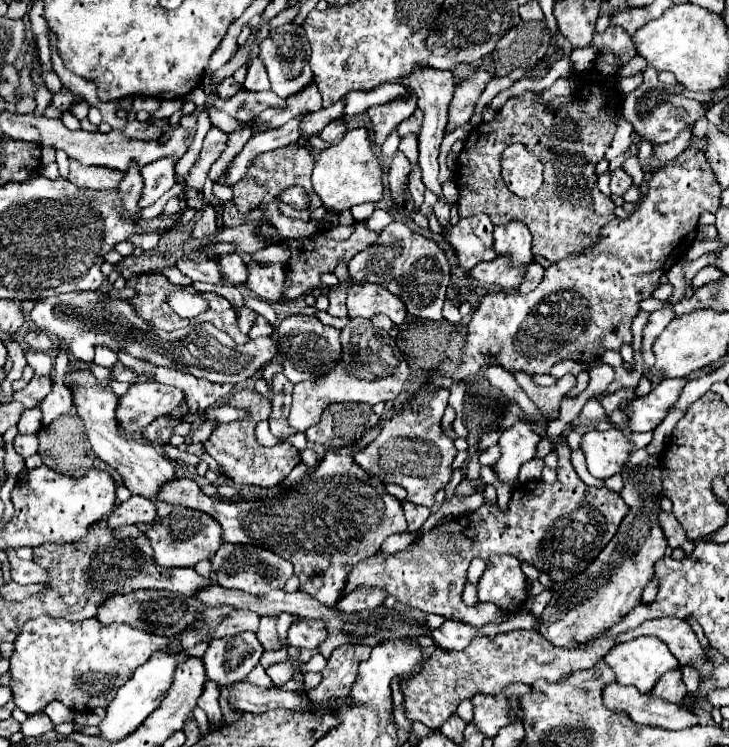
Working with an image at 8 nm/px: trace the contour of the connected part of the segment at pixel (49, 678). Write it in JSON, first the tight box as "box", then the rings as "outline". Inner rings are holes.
{"box":[10,615,170,715],"outline":[[[42,615],[38,619],[30,619],[24,623],[18,633],[14,645],[14,655],[10,657],[10,673],[12,673],[12,695],[16,707],[34,715],[42,711],[50,701],[60,701],[72,711],[92,711],[96,707],[108,707],[114,699],[116,691],[130,679],[136,667],[146,663],[152,653],[168,651],[170,637],[152,635],[146,631],[138,631],[126,625],[106,625],[102,627],[96,619],[86,619],[82,623],[70,623],[66,619],[54,619]]]}

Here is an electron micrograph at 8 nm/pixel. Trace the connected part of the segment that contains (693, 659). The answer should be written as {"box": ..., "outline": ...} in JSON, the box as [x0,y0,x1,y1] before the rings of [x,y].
{"box":[618,617,712,673],"outline":[[[662,617],[662,619],[652,619],[642,623],[640,627],[618,635],[618,643],[642,637],[642,635],[652,635],[652,637],[660,637],[670,651],[674,653],[676,659],[680,659],[682,665],[694,663],[702,669],[702,673],[710,671],[712,663],[706,663],[702,659],[702,647],[698,643],[698,637],[694,633],[694,629],[690,627],[690,623],[682,621],[682,619],[674,619],[674,617]]]}

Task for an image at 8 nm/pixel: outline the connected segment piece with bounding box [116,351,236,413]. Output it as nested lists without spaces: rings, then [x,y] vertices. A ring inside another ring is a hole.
[[[118,351],[116,355],[118,355],[118,361],[122,365],[126,365],[128,369],[132,369],[136,373],[144,373],[152,381],[168,383],[168,385],[182,389],[186,393],[186,403],[190,413],[204,411],[204,409],[228,399],[230,393],[236,389],[236,385],[232,385],[232,383],[212,383],[206,379],[198,379],[194,375],[188,375],[188,373],[178,373],[176,369],[156,367],[152,363],[138,361],[136,357],[126,355],[124,351]]]

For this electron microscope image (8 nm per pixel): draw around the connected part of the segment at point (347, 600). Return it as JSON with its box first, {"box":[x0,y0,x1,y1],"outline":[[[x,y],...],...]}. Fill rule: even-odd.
{"box":[336,587,388,613],"outline":[[[356,587],[352,593],[344,595],[336,609],[342,609],[346,613],[358,613],[362,609],[376,609],[384,603],[388,593],[378,587]]]}

